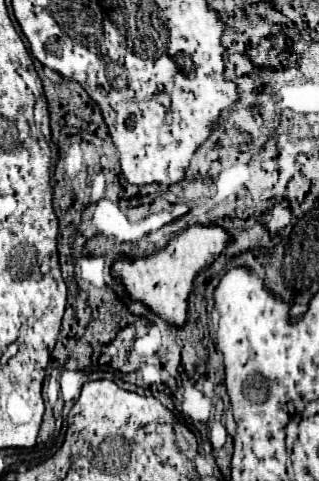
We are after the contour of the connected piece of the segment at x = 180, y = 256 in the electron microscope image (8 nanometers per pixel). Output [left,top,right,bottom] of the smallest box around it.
[113,226,229,326]

